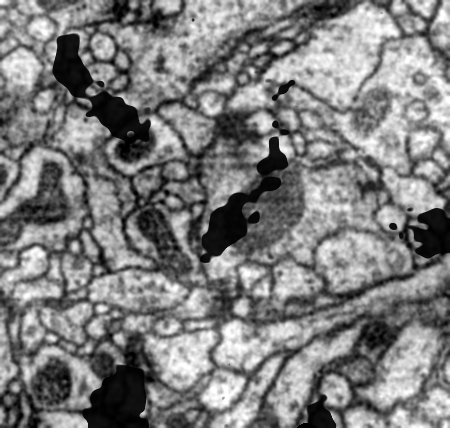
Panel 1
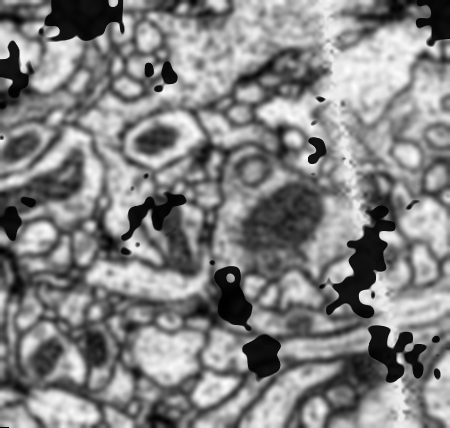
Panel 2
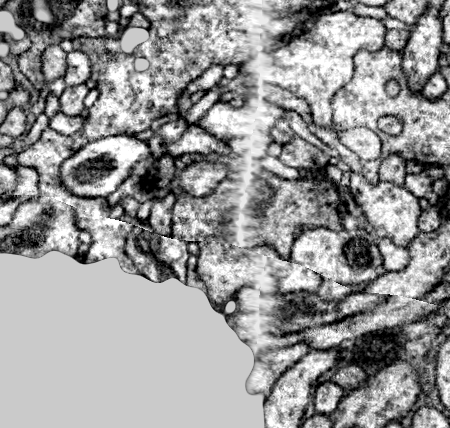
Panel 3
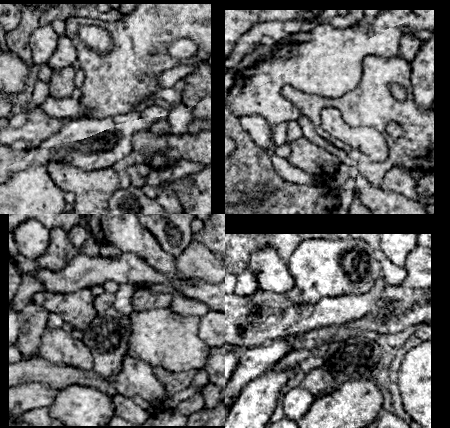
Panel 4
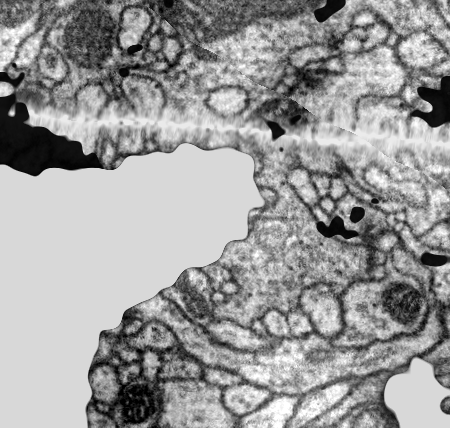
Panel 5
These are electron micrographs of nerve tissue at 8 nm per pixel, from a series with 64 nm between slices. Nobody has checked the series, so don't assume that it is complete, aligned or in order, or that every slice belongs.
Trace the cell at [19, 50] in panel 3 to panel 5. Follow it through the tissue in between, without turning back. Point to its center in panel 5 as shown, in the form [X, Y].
[50, 62]

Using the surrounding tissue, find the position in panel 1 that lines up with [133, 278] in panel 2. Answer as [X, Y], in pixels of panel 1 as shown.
[130, 288]

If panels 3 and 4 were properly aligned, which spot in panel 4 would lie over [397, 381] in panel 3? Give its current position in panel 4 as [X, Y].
[366, 390]

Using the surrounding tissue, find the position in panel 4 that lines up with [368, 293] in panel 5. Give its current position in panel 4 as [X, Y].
[317, 248]

